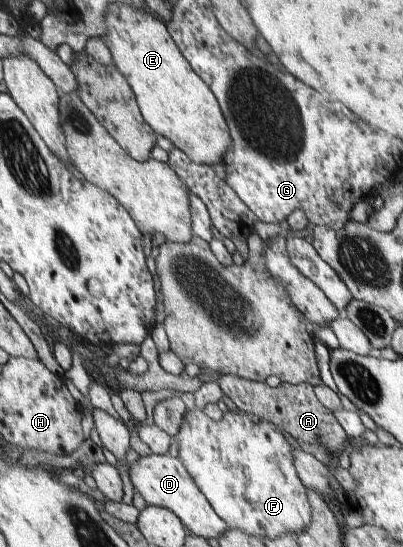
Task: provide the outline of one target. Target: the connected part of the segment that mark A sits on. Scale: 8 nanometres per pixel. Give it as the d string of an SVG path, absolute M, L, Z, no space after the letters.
M223 374L218 379L224 394L227 395L241 411L250 412L259 418L278 425L288 432L306 453L310 453L318 459L322 465L326 465L332 473L336 467L340 467L338 456L345 451L350 440L344 427L333 411L330 411L318 399L314 386L308 382L299 384L281 383L277 388L266 385L265 382L248 380L234 374Z

